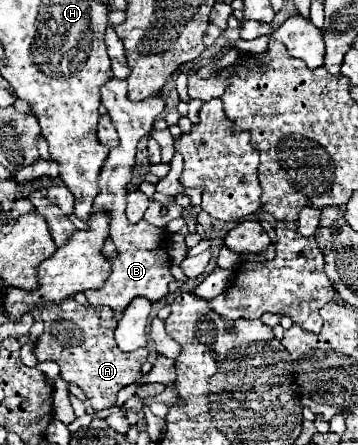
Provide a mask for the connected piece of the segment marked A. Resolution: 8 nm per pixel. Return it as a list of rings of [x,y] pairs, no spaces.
[[[67,298],[59,304],[51,304],[51,306],[43,306],[41,308],[41,318],[45,322],[45,332],[41,334],[37,346],[35,346],[35,354],[37,360],[55,360],[61,368],[61,376],[67,382],[75,382],[85,396],[89,398],[93,410],[103,410],[103,408],[111,408],[115,406],[115,396],[117,392],[131,384],[137,382],[141,378],[141,366],[148,359],[149,352],[147,348],[138,348],[132,352],[123,352],[119,350],[115,338],[113,338],[113,330],[117,326],[117,322],[113,320],[113,312],[107,306],[81,306],[77,304],[73,298]]]

